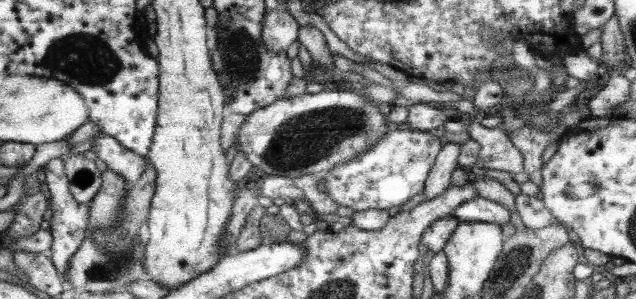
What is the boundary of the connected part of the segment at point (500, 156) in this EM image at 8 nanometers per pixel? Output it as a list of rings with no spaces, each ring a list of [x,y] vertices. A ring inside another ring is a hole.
[[[477,121],[465,122],[467,133],[481,145],[474,169],[497,169],[510,174],[525,171],[523,153],[509,139],[503,127],[487,128]]]

